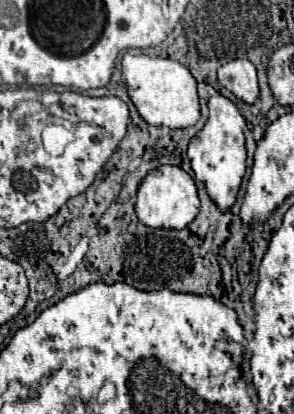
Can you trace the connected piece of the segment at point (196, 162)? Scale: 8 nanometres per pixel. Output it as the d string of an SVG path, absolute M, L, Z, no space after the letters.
M217 94L209 100L209 120L207 120L205 128L189 142L187 156L191 160L195 178L205 184L209 198L215 202L215 206L221 212L227 212L235 204L237 192L239 192L243 176L245 176L247 150L245 150L245 132L243 130L245 130L245 120L243 120L241 112L237 110L237 106L229 98Z

